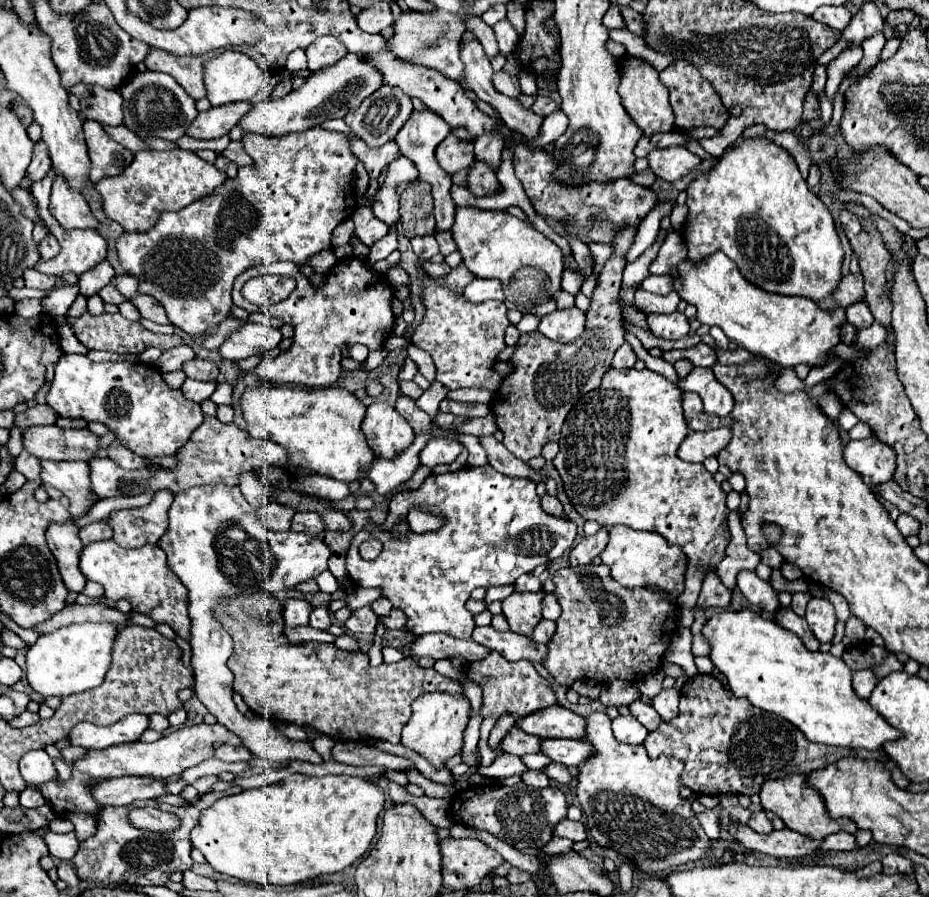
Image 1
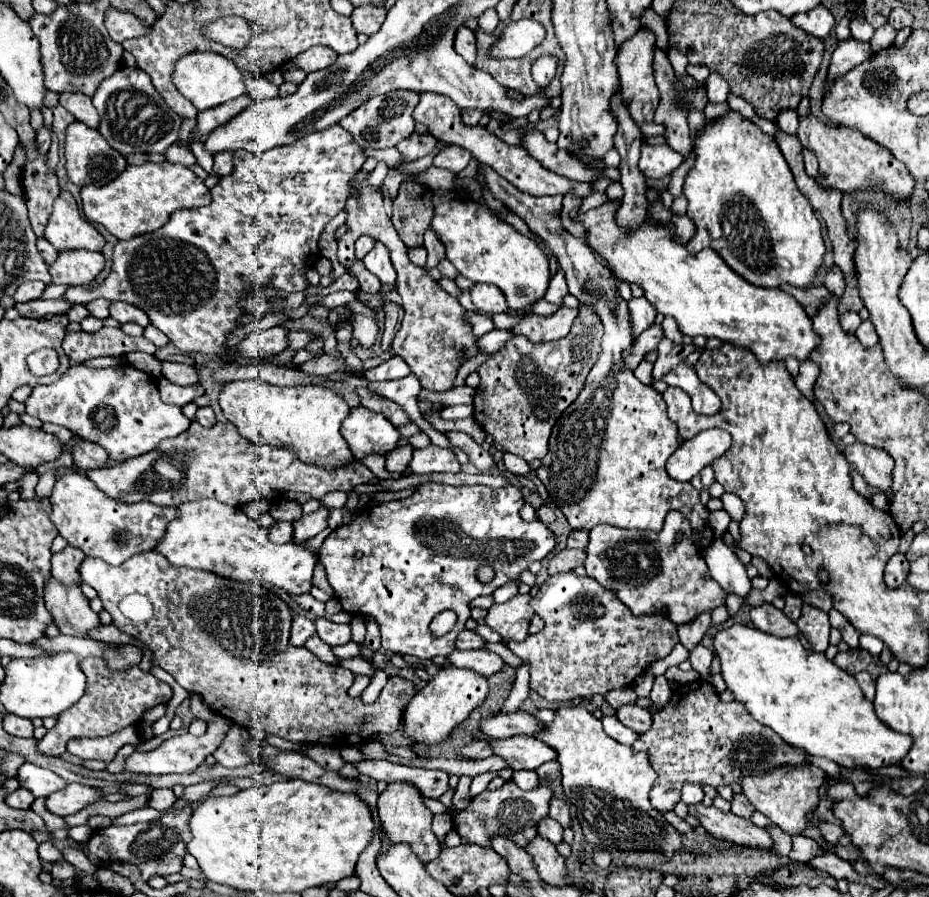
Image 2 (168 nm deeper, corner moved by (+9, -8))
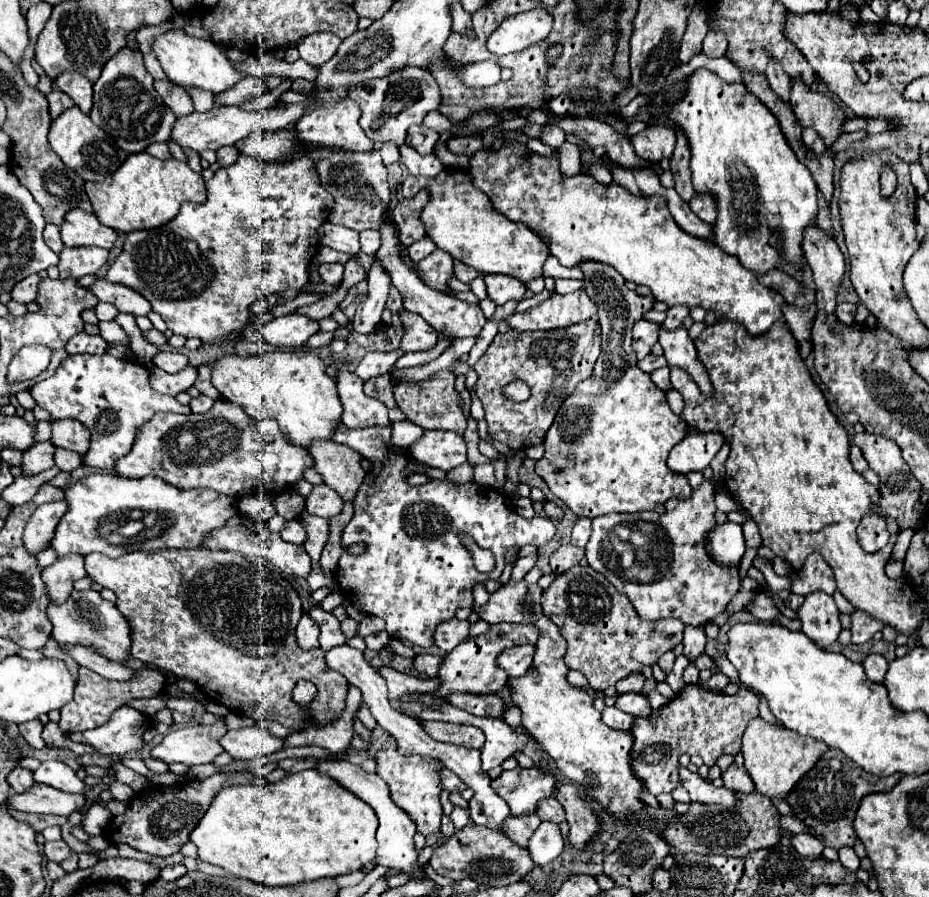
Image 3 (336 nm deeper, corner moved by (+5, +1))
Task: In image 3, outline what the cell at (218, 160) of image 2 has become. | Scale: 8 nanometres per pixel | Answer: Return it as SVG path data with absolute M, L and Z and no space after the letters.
M224 146L224 148L220 148L220 150L216 152L216 156L218 156L218 164L220 164L220 166L230 166L230 164L236 162L238 150L236 150L234 146Z

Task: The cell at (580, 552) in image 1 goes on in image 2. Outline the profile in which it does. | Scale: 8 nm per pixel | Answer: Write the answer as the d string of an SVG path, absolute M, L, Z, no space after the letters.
M562 549L558 555L554 555L550 559L548 565L548 573L556 575L556 573L566 573L566 571L574 571L576 567L584 565L586 559L586 551L584 549Z

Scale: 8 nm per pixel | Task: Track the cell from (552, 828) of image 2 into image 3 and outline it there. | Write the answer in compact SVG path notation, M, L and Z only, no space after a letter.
M554 796L542 800L542 804L538 804L538 808L536 808L536 814L540 816L540 820L550 820L554 824L560 824L566 820L564 808L560 806L560 802Z

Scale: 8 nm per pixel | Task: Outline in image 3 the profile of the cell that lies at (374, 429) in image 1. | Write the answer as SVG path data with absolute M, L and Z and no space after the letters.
M350 370L336 372L338 394L342 402L342 422L348 428L366 428L366 426L388 426L388 408L370 396L364 394L364 382Z

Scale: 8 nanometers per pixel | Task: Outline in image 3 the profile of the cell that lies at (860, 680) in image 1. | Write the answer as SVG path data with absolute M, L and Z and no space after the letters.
M870 654L864 660L864 670L866 670L866 676L872 682L884 682L884 676L886 676L886 670L888 670L888 660L880 654Z

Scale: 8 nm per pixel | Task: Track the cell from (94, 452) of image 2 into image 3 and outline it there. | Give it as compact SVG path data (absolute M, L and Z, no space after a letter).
M52 420L54 428L52 428L52 438L50 442L54 446L84 454L88 452L90 446L90 432L86 426L82 426L82 422L78 420Z

